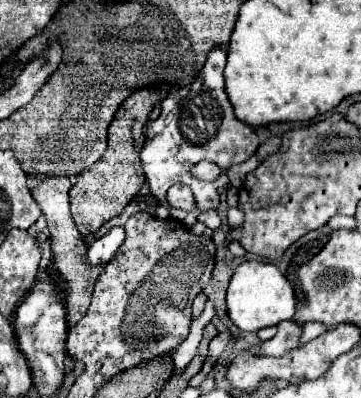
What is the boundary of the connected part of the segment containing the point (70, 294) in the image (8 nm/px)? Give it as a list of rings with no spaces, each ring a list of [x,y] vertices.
[[[49,177],[37,183],[37,187],[31,189],[35,201],[39,203],[45,219],[47,219],[47,227],[49,227],[49,235],[51,235],[51,251],[53,251],[53,261],[55,261],[55,269],[57,273],[63,277],[63,281],[67,283],[67,293],[65,293],[65,309],[67,309],[67,325],[73,327],[85,313],[87,307],[91,303],[91,295],[93,295],[93,285],[99,277],[99,273],[103,271],[101,267],[89,267],[85,263],[85,255],[87,255],[87,243],[81,237],[81,233],[77,231],[73,217],[69,213],[69,189],[71,189],[71,181],[67,177]]]

